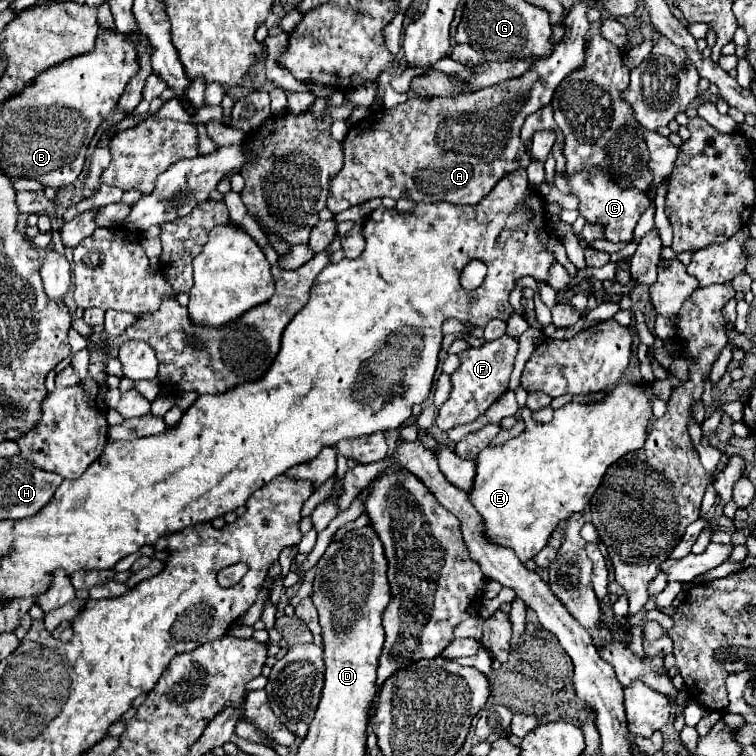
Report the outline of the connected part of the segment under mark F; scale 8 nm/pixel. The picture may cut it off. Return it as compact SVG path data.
M504 334L492 342L486 342L480 348L468 348L460 354L462 366L452 374L452 392L450 398L440 406L436 416L436 426L440 430L450 430L458 424L468 424L476 420L480 414L484 414L506 390L508 390L508 378L514 366L514 358L518 352L518 342Z

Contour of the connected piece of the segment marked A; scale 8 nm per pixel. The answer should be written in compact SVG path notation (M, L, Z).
M576 4L566 16L564 40L556 46L554 54L546 60L536 60L532 66L518 78L500 82L496 86L466 92L454 98L408 98L404 104L394 108L380 108L354 124L344 138L344 168L330 180L328 210L338 214L350 206L362 204L370 198L390 196L394 200L408 198L412 202L450 202L450 204L478 204L496 182L518 168L528 168L530 158L520 140L520 128L526 116L550 104L558 84L574 70L584 66L584 40L590 28L586 20L588 4Z

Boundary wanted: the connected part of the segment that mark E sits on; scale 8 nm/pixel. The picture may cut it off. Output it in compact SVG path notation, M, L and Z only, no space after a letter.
M636 380L614 386L600 402L594 404L568 402L566 406L554 410L554 418L548 424L535 422L530 416L531 411L523 407L522 419L526 425L524 432L500 446L484 448L476 458L478 468L470 502L474 508L478 508L480 516L486 522L486 536L494 544L512 548L522 562L534 558L534 554L546 546L550 532L558 522L566 520L566 516L574 512L584 510L584 506L600 486L606 470L624 454L640 450L644 446L648 424L652 420L654 398L658 396L650 390L650 384Z

